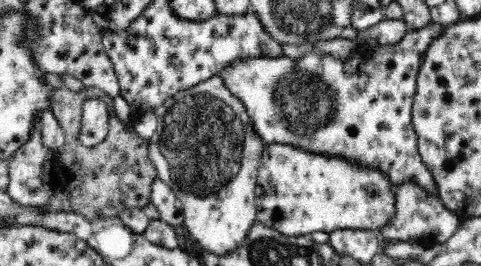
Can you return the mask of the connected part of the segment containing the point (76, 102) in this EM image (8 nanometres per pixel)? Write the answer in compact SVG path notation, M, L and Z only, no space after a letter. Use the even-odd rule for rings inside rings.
M51 87L47 93L47 110L56 118L66 136L66 147L58 154L61 162L60 187L71 194L70 203L74 212L88 221L100 218L119 217L124 209L143 208L150 204L152 182L157 171L150 161L147 140L140 139L136 133L128 132L126 121L111 113L113 98L101 95L97 88L84 88L75 92L66 87ZM102 97L109 105L108 133L106 139L94 148L84 147L79 140L82 125L82 111L88 99Z

